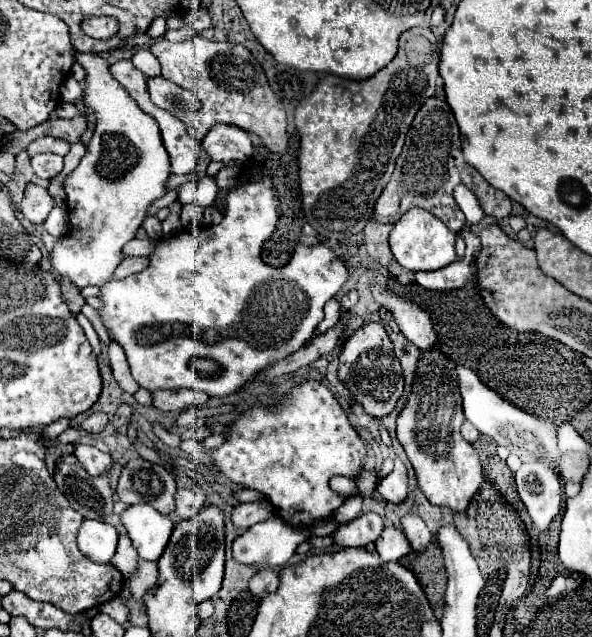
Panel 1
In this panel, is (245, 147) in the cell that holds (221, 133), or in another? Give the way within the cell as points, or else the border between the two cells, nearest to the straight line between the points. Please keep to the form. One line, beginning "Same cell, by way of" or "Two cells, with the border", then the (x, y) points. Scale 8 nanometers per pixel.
Same cell, by way of (225, 132)

